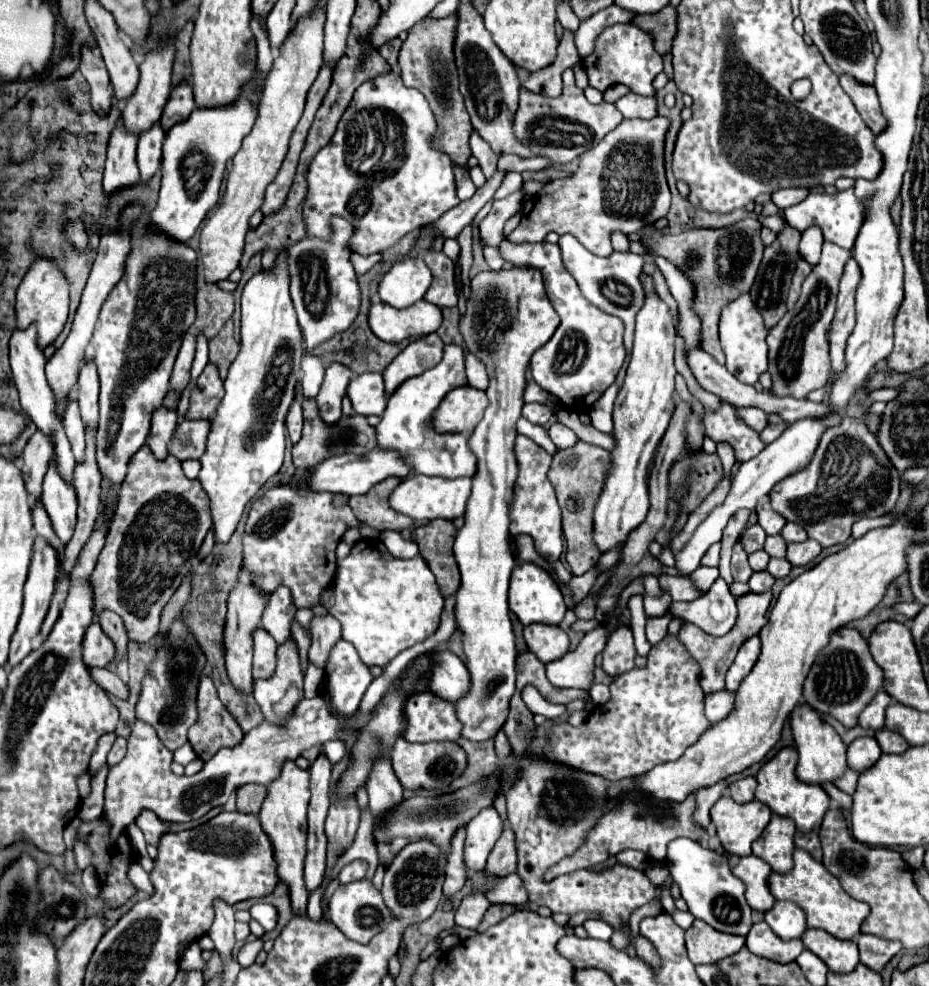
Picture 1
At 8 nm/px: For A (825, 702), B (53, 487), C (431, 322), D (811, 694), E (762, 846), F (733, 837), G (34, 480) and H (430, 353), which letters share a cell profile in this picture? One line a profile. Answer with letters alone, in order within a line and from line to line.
A D
B
C
E
F
G
H

